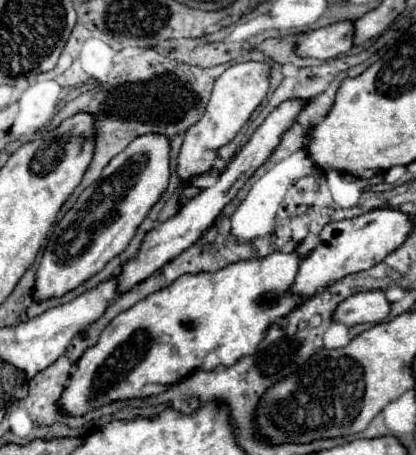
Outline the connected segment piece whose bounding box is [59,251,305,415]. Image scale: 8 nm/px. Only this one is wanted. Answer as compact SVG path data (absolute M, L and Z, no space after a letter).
M275 251L265 259L237 261L215 273L201 271L195 275L181 275L169 287L155 291L147 299L139 301L131 309L117 315L105 327L105 331L99 337L99 343L89 347L81 355L77 371L71 375L69 385L65 387L59 403L69 415L85 415L87 411L103 407L117 399L159 395L197 369L213 371L215 367L231 367L237 359L251 355L265 337L265 331L277 319L285 317L293 307L297 307L299 301L303 301L303 297L291 293L297 267L303 257L305 255L297 251Z

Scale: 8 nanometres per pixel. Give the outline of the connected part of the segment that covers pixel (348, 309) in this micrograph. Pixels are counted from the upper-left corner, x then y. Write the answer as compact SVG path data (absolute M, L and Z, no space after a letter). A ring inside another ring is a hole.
M367 291L355 293L335 309L335 321L343 325L357 323L381 323L387 319L391 311L391 303L385 297L385 291Z

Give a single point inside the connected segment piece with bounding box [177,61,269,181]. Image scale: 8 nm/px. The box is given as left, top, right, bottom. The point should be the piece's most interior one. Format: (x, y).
(242, 87)

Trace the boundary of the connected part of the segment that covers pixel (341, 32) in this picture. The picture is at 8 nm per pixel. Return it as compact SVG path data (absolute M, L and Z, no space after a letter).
M341 21L309 33L303 33L295 41L295 55L315 57L315 59L333 59L341 53L347 53L353 47L353 23Z

